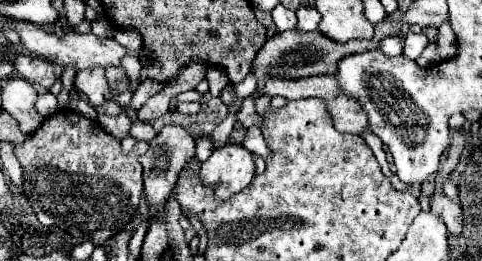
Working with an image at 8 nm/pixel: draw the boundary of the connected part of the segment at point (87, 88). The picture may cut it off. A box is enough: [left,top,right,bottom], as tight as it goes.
[74,67,106,107]

